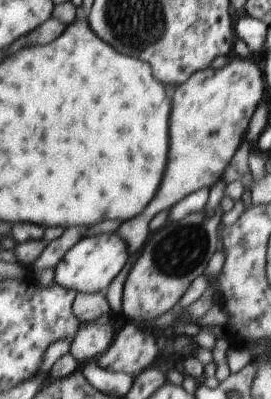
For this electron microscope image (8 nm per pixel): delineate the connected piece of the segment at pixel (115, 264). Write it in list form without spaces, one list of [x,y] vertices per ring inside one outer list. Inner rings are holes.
[[[115,233],[107,235],[85,236],[75,247],[72,247],[65,257],[54,268],[53,281],[63,287],[81,293],[105,292],[107,287],[115,281],[115,277],[127,267],[131,259],[127,241]]]

